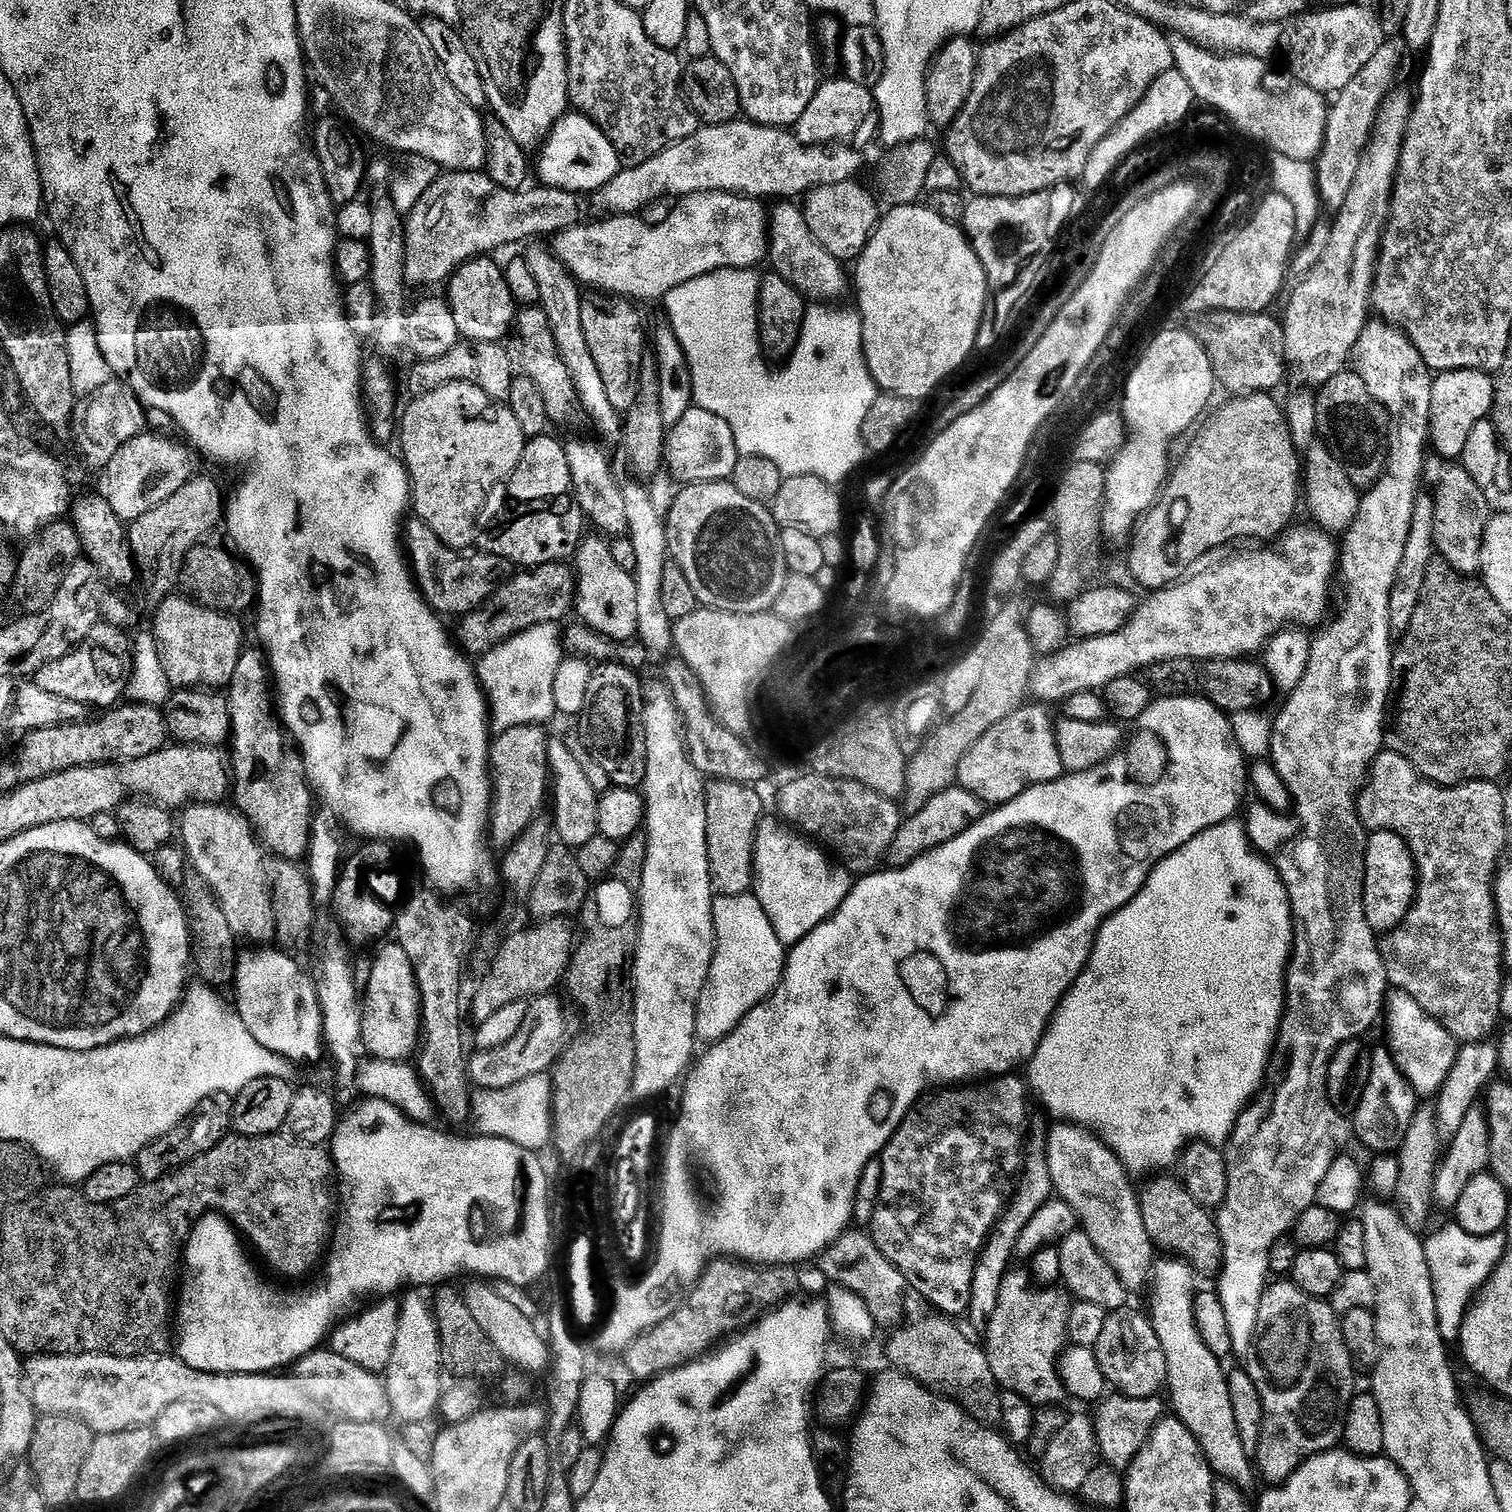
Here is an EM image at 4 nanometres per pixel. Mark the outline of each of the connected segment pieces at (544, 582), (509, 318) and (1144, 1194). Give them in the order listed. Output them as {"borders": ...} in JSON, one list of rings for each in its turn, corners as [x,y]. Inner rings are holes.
{"borders":[[[[564,562],[554,564],[543,564],[531,570],[521,572],[522,574],[513,575],[507,583],[493,594],[491,599],[485,604],[486,607],[486,630],[502,630],[502,636],[519,636],[528,629],[536,625],[558,624],[568,614],[571,615],[573,605],[570,602],[573,594],[576,593],[577,578],[575,571]]],[[[477,258],[461,263],[461,266],[448,280],[446,284],[446,299],[452,307],[454,320],[458,322],[458,330],[461,337],[466,340],[477,340],[478,342],[500,342],[513,331],[517,320],[518,305],[515,298],[510,294],[510,286],[504,277],[504,268],[496,265],[492,258]]],[[[1156,1174],[1139,1189],[1142,1220],[1146,1222],[1146,1230],[1150,1234],[1153,1245],[1162,1244],[1176,1252],[1181,1259],[1189,1262],[1196,1260],[1223,1261],[1224,1247],[1220,1232],[1216,1228],[1213,1213],[1207,1207],[1198,1204],[1197,1199],[1187,1188],[1183,1179],[1176,1180],[1172,1174]]]]}

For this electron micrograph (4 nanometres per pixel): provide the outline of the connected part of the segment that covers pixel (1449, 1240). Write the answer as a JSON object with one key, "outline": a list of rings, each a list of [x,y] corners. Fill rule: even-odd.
{"outline":[[[1455,1222],[1449,1224],[1449,1228],[1427,1237],[1424,1249],[1436,1295],[1440,1332],[1445,1341],[1456,1342],[1459,1341],[1469,1309],[1484,1285],[1491,1280],[1493,1272],[1504,1258],[1504,1253],[1509,1251],[1510,1244],[1504,1232],[1495,1232],[1493,1236],[1475,1236],[1466,1234],[1466,1230],[1462,1230]]]}

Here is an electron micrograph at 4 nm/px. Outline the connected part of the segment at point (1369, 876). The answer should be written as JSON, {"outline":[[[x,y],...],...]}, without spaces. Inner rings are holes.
{"outline":[[[1373,831],[1364,855],[1364,909],[1372,931],[1392,932],[1403,922],[1416,901],[1416,863],[1408,843],[1393,832]]]}

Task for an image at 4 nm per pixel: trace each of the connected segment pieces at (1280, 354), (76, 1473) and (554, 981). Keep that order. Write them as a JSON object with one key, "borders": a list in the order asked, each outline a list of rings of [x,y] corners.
{"borders":[[[[1219,312],[1209,315],[1207,319],[1194,328],[1195,335],[1201,337],[1208,345],[1218,367],[1218,380],[1232,391],[1232,394],[1272,394],[1283,382],[1290,371],[1290,343],[1281,321],[1272,314],[1263,312]]],[[[41,1415],[39,1417],[36,1439],[33,1441],[32,1459],[34,1458],[38,1466],[36,1476],[49,1505],[68,1504],[76,1500],[82,1468],[86,1466],[86,1458],[90,1458],[90,1450],[94,1450],[97,1435],[96,1429],[79,1416]]],[[[549,921],[545,925],[547,932],[517,930],[505,939],[488,976],[481,983],[481,989],[470,1001],[477,1025],[493,1018],[498,1010],[512,1003],[528,1002],[535,997],[555,993],[556,987],[561,987],[574,951],[574,936],[572,940],[572,932],[566,925],[563,921]]]]}

